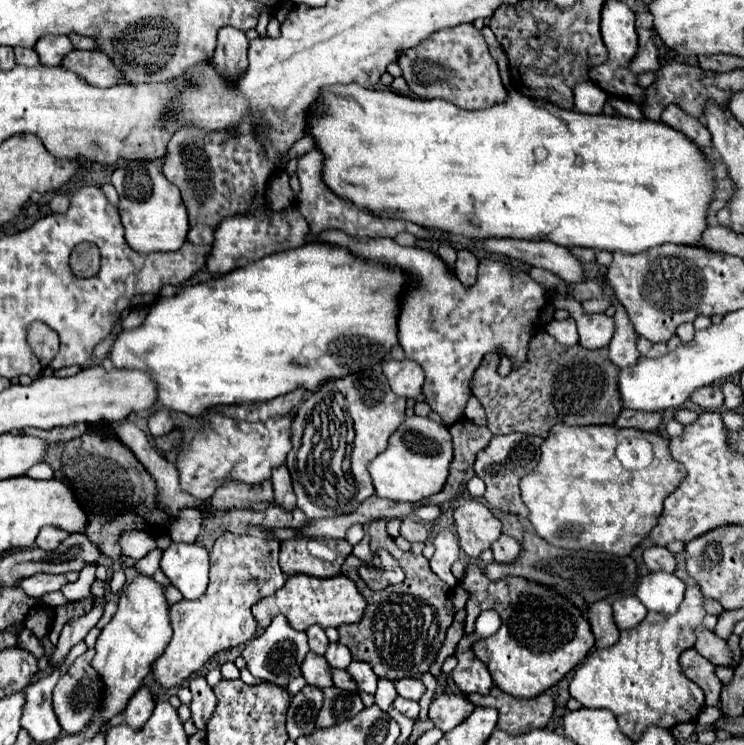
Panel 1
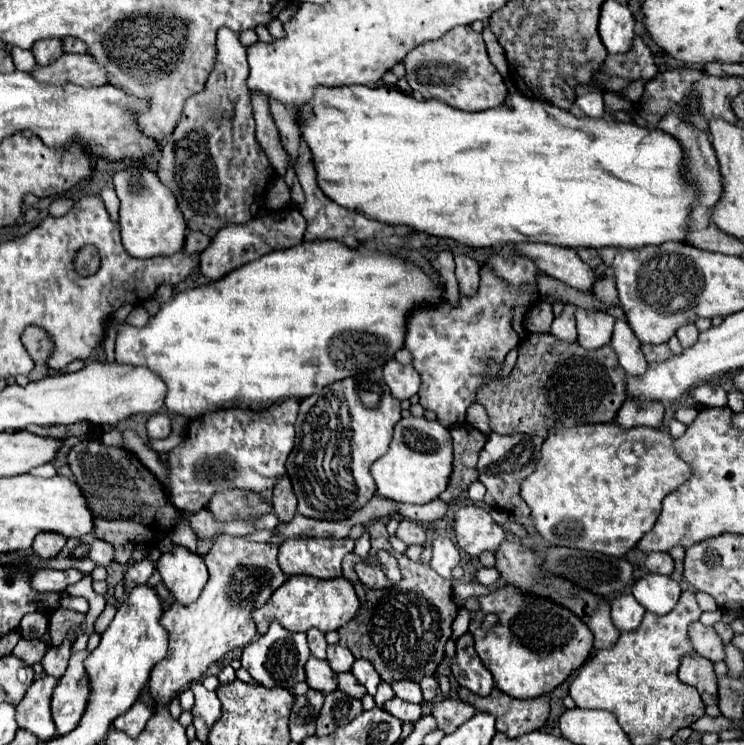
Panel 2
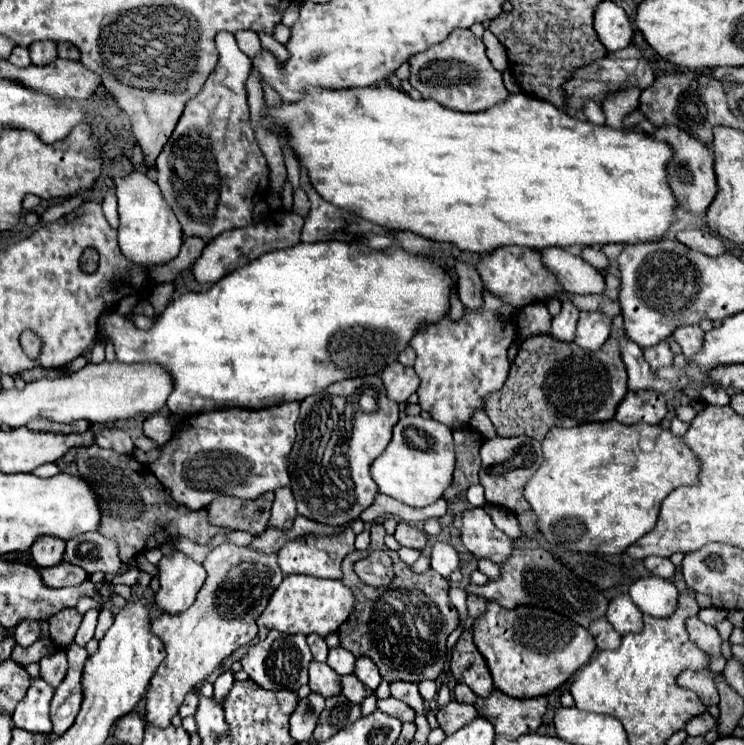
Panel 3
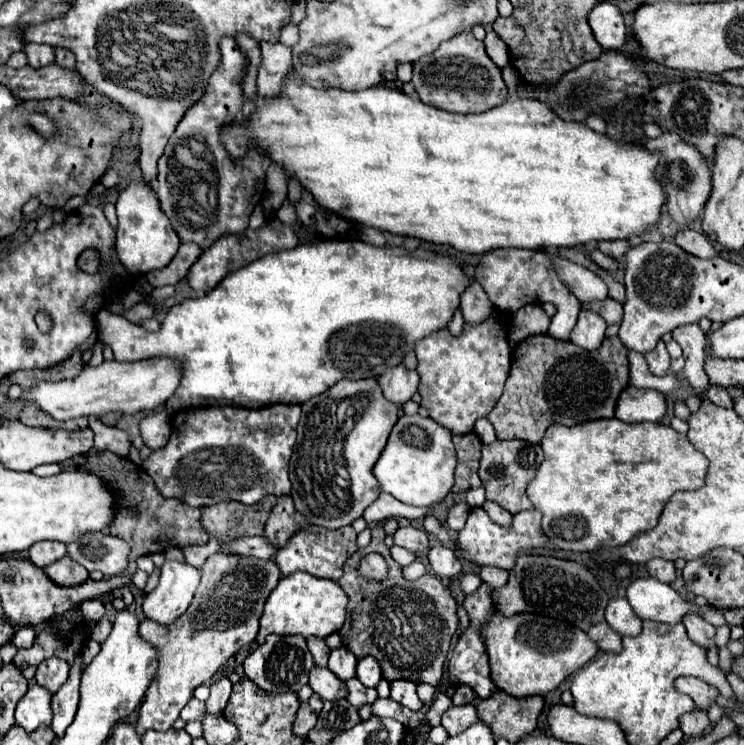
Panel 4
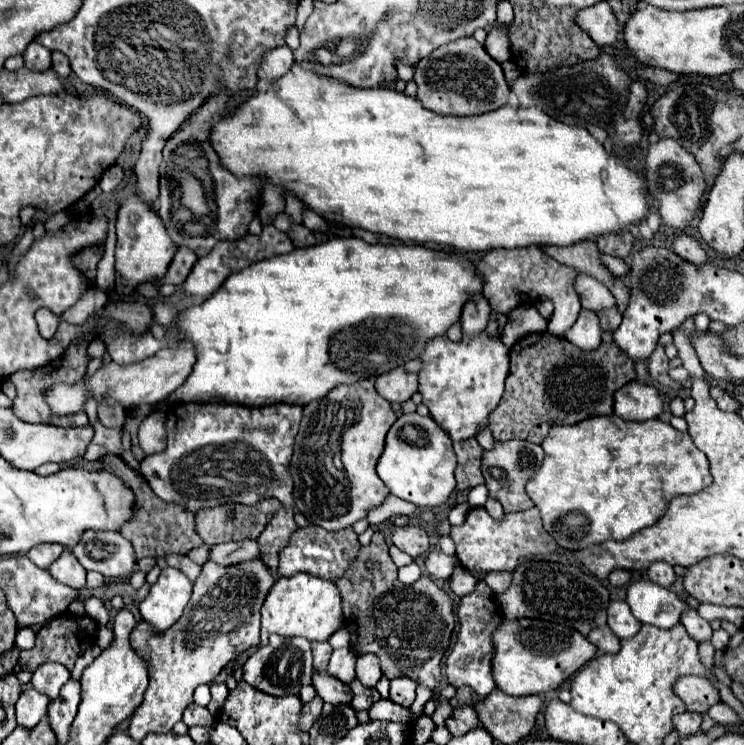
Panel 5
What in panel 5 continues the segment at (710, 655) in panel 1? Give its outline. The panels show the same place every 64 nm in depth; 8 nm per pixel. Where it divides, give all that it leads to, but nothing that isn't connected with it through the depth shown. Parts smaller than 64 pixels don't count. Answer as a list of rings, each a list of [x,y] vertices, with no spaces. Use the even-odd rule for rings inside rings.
[[[686,608],[680,616],[680,624],[684,624],[686,632],[696,640],[696,642],[710,641],[713,629],[707,620],[698,616],[696,608]]]

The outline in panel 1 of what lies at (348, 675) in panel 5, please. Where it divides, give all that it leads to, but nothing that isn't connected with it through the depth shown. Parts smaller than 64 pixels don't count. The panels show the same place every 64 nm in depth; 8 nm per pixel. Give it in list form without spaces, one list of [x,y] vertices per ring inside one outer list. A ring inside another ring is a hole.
[[[336,642],[336,644],[330,644],[330,646],[328,646],[328,650],[326,650],[324,658],[328,660],[328,664],[330,664],[332,668],[340,668],[340,670],[346,670],[346,668],[348,668],[348,664],[352,662],[350,650],[348,650],[346,646],[338,644],[338,642]]]

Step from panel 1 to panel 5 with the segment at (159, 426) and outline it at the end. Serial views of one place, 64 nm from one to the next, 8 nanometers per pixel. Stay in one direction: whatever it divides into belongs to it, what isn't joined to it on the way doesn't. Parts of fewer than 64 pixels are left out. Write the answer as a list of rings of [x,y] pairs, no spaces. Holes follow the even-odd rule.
[[[152,412],[146,416],[138,430],[138,440],[144,456],[158,454],[166,448],[166,428],[164,428],[164,414]]]

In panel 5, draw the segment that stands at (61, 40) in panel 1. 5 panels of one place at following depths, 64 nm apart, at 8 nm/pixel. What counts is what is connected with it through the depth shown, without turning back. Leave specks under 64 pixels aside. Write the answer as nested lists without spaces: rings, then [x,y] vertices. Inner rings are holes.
[[[32,42],[24,52],[24,68],[32,72],[46,72],[50,68],[50,52],[42,44]]]

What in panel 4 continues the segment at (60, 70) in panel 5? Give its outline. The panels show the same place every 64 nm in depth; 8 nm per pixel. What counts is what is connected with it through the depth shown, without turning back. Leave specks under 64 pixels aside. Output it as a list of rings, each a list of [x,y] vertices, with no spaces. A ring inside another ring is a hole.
[[[56,48],[56,64],[60,66],[60,68],[68,68],[68,70],[72,70],[74,68],[74,58],[72,58],[72,54],[68,54],[64,48]]]

